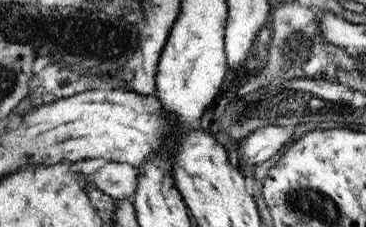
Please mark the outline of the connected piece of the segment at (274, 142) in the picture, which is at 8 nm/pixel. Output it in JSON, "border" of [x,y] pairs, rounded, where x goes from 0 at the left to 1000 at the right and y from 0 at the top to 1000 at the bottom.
{"border":[[[732,551],[694,577],[672,604],[664,643],[650,656],[656,718],[680,749],[686,736],[732,709],[749,692],[770,648],[803,612],[803,581],[765,559],[765,551]]]}

